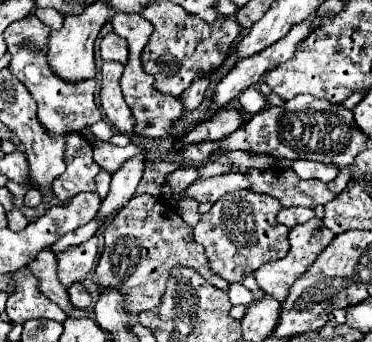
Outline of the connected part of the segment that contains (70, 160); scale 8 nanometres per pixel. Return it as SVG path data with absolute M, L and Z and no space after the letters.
M77 132L67 136L65 164L67 170L53 182L53 194L59 202L67 202L77 192L95 190L95 176L99 174L99 166L93 160L91 144Z

